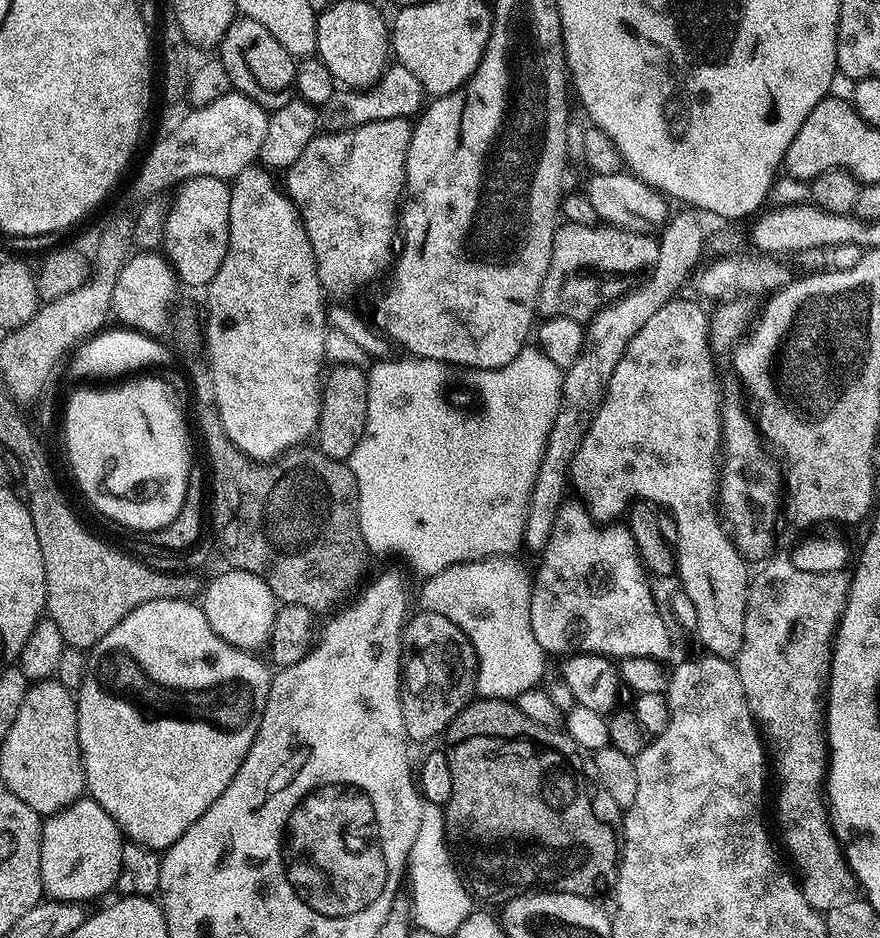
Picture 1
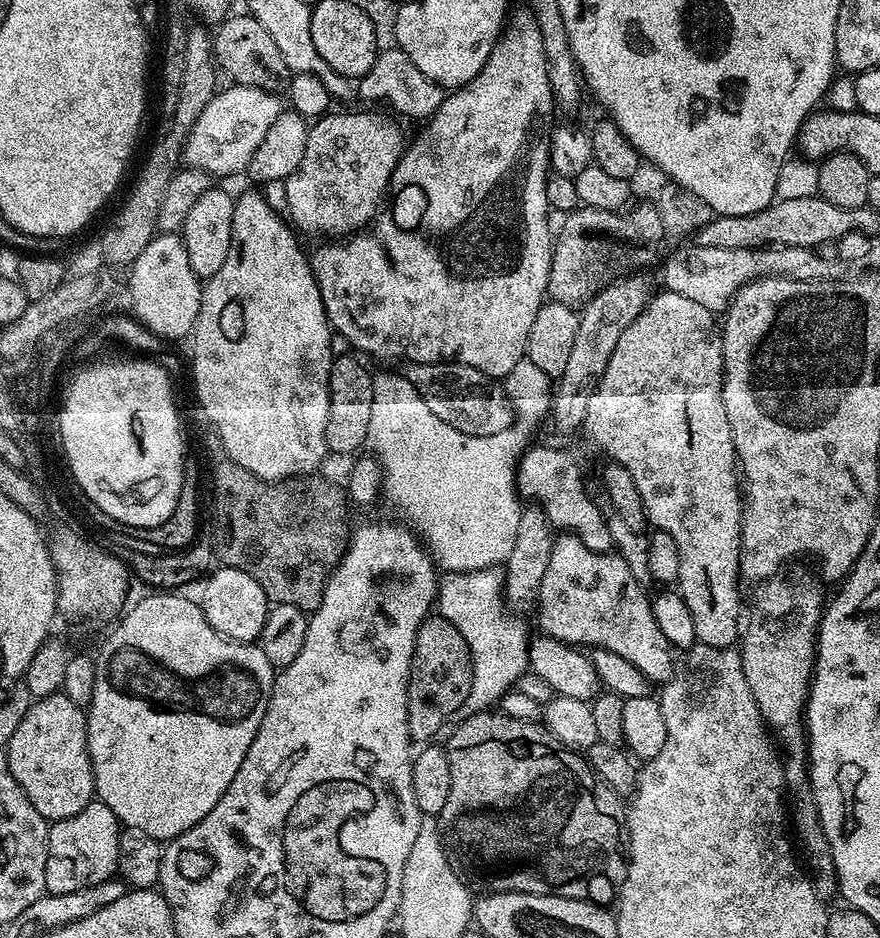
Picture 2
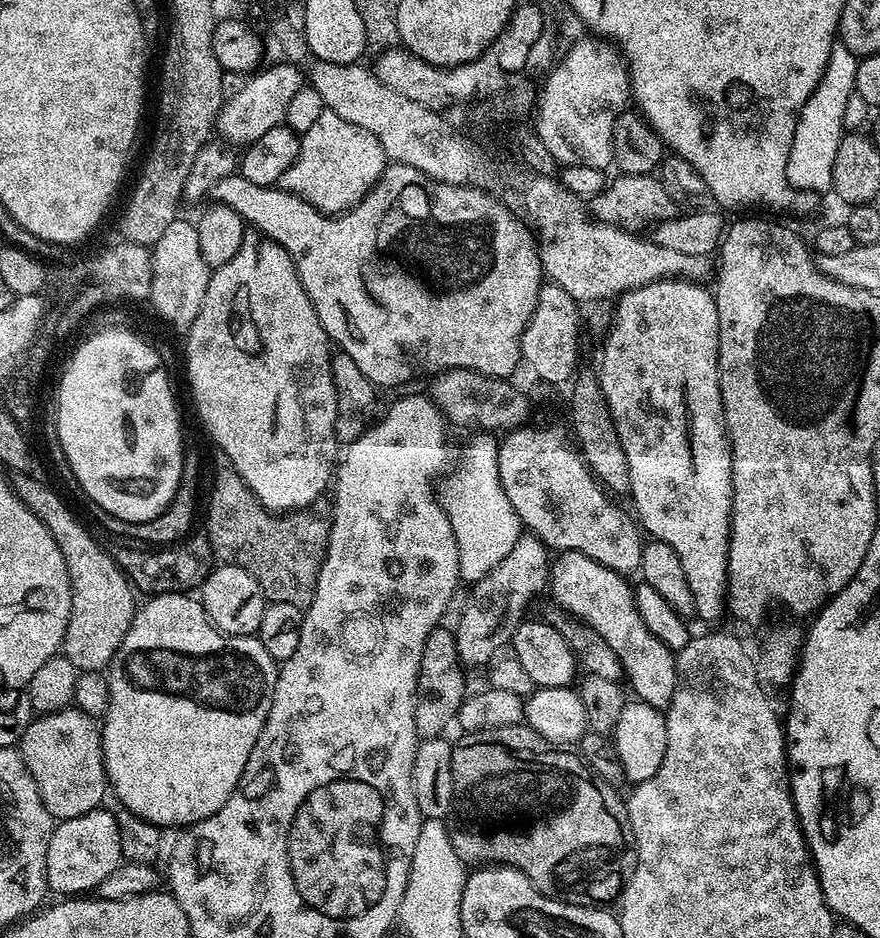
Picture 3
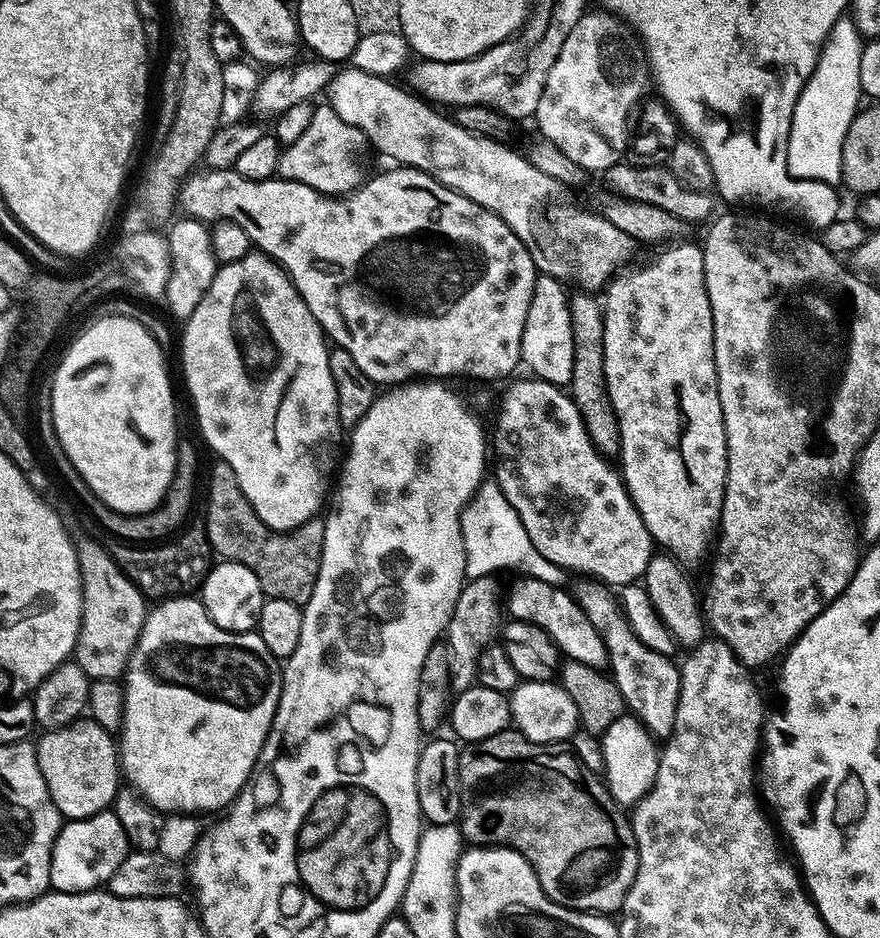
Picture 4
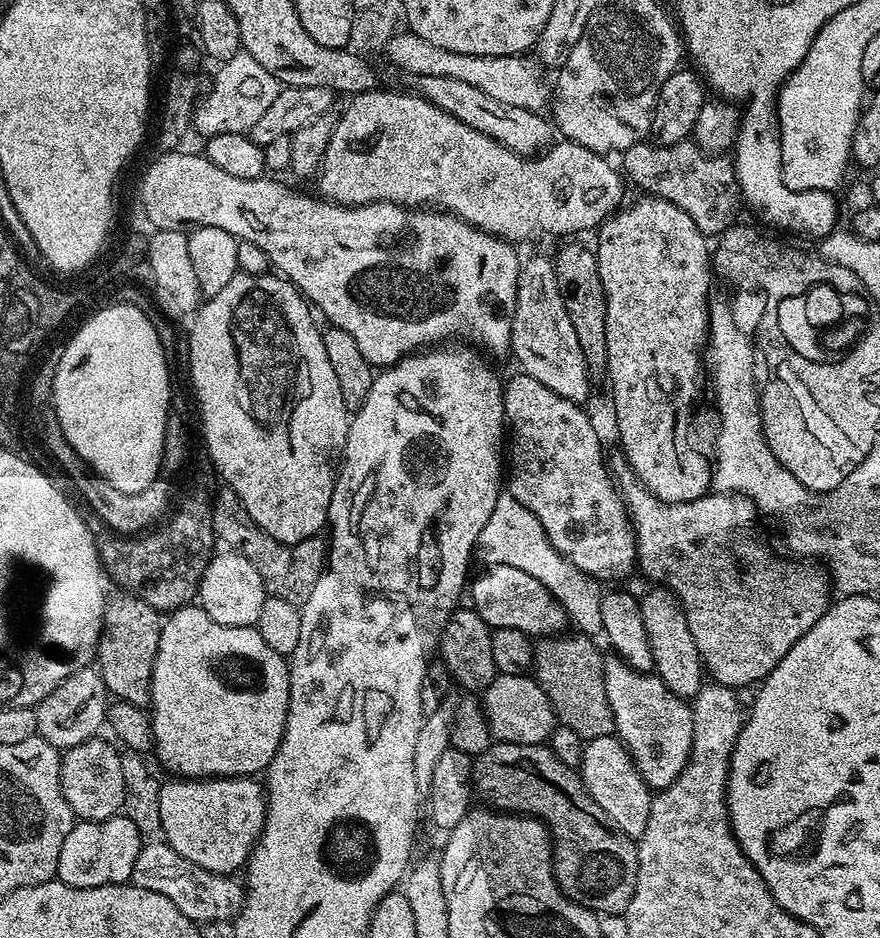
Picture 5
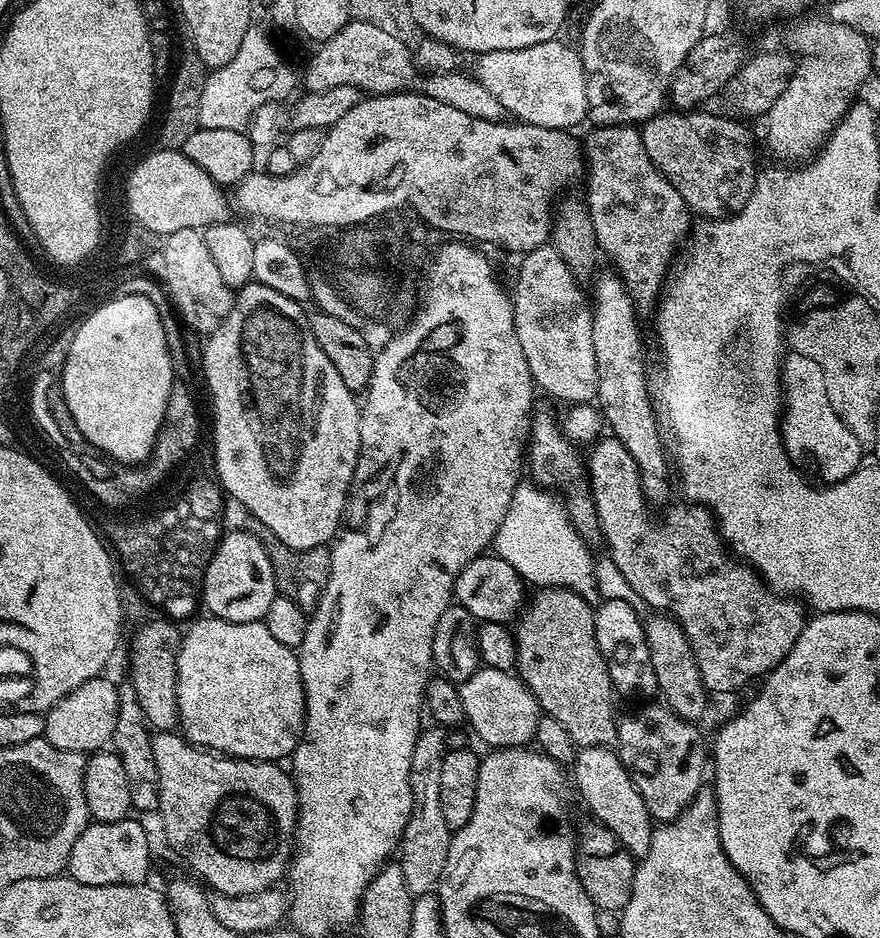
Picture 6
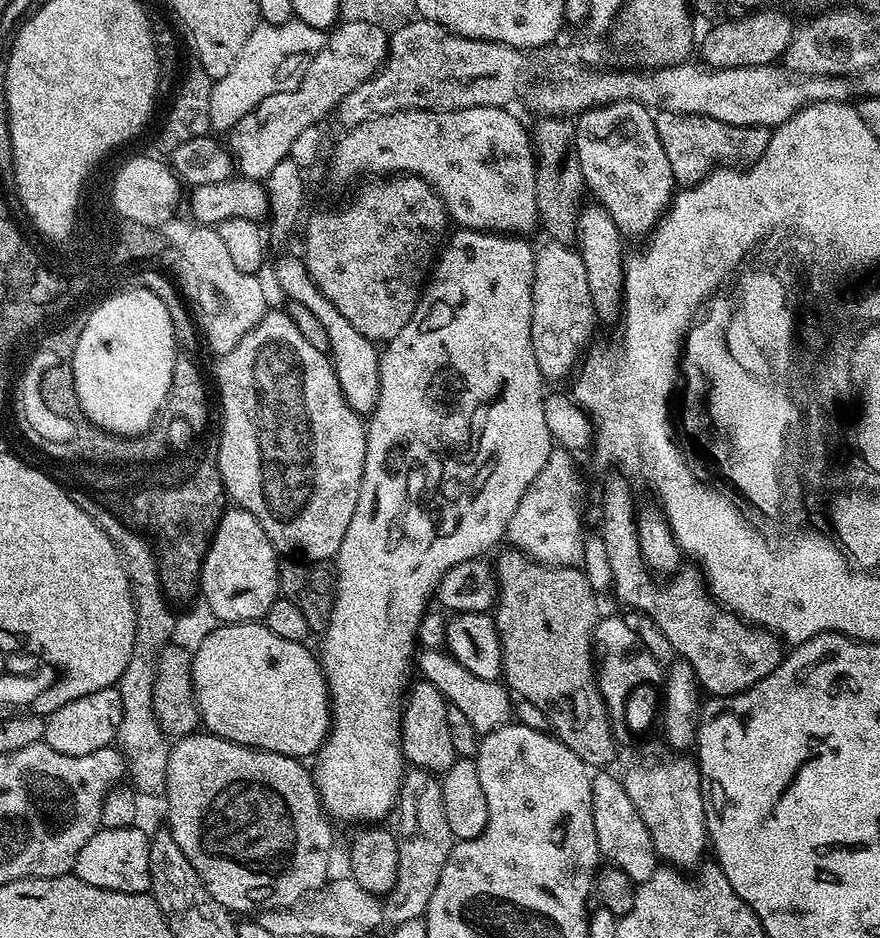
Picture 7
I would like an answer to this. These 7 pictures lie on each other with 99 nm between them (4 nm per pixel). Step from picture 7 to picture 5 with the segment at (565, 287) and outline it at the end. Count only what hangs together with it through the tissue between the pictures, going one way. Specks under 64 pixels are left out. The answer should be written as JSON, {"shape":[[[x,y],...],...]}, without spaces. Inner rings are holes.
{"shape":[[[532,256],[523,261],[520,265],[520,277],[518,278],[518,290],[516,291],[516,309],[512,319],[512,347],[511,355],[516,355],[516,360],[520,363],[519,371],[530,378],[542,382],[554,393],[562,398],[569,399],[570,402],[581,406],[587,405],[588,384],[590,377],[586,358],[582,352],[582,346],[578,344],[578,334],[574,334],[574,322],[570,322],[570,314],[566,314],[566,302],[564,293],[558,286],[556,277],[556,265],[551,259],[544,256]]]}

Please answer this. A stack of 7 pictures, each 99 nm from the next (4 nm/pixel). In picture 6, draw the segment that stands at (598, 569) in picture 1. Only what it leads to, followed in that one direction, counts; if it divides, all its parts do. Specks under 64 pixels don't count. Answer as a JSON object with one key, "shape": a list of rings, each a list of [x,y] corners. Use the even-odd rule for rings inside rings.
{"shape":[[[657,702],[657,704],[648,704],[645,708],[640,708],[637,712],[632,712],[628,717],[621,719],[616,725],[616,744],[618,745],[618,751],[620,754],[620,761],[622,766],[626,766],[626,770],[630,774],[630,778],[634,782],[634,786],[638,790],[638,794],[642,794],[642,798],[646,802],[646,810],[656,822],[667,822],[678,818],[678,814],[682,814],[682,810],[686,810],[686,806],[690,806],[690,802],[699,792],[705,787],[704,784],[704,768],[709,767],[710,764],[710,752],[706,747],[706,740],[704,744],[704,736],[699,732],[697,725],[690,720],[682,719],[678,714],[674,714],[663,703]]]}

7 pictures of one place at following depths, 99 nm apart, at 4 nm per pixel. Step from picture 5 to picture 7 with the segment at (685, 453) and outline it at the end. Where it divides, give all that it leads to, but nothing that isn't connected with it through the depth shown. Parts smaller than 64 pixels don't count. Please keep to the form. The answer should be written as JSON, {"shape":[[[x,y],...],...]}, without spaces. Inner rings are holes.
{"shape":[[[616,100],[580,113],[574,123],[576,157],[591,199],[608,211],[621,236],[647,237],[667,213],[678,188],[658,139],[655,115],[633,100]]]}

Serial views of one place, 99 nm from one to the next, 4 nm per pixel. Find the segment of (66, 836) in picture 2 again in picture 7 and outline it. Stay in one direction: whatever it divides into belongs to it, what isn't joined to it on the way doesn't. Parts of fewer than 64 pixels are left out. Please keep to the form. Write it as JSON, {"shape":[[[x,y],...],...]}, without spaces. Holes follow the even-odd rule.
{"shape":[[[140,826],[130,828],[100,827],[78,850],[74,875],[82,882],[90,882],[90,886],[98,886],[102,890],[118,890],[126,894],[148,892],[152,887],[150,882],[150,846],[149,833],[143,832]]]}

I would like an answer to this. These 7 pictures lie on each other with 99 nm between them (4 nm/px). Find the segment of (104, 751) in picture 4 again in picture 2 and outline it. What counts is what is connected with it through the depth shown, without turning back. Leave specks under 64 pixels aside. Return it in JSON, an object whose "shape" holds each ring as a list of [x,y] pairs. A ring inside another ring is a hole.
{"shape":[[[63,694],[42,696],[29,703],[6,755],[10,774],[44,820],[65,820],[93,803],[96,783],[88,753],[88,717],[81,705]]]}

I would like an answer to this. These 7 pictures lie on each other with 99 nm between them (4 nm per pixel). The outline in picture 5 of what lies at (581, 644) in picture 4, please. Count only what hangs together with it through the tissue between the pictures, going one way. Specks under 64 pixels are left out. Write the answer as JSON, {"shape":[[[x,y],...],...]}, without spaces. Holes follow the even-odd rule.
{"shape":[[[494,564],[485,567],[483,571],[484,573],[477,580],[475,577],[471,581],[470,596],[472,592],[472,602],[470,604],[477,615],[480,616],[482,622],[488,624],[492,630],[513,628],[514,630],[522,630],[533,638],[547,638],[563,633],[567,629],[564,627],[569,627],[570,621],[567,610],[558,603],[554,594],[550,594],[550,590],[546,590],[546,586],[542,586],[542,582],[538,582],[538,578],[533,578],[530,574],[518,570],[518,566]]]}

